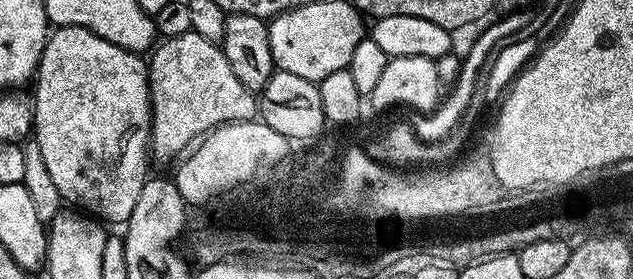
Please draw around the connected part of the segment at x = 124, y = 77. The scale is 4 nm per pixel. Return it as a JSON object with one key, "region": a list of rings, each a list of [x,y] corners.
{"region":[[[60,26],[54,27],[52,31],[50,31],[46,41],[45,41],[45,49],[43,50],[43,54],[41,55],[41,60],[37,63],[37,74],[35,77],[35,85],[37,84],[37,89],[34,92],[31,92],[31,99],[33,101],[33,131],[31,133],[32,139],[39,146],[39,154],[43,154],[43,162],[47,166],[47,174],[51,174],[51,179],[55,182],[55,190],[59,190],[59,194],[61,195],[62,201],[66,205],[72,206],[74,209],[80,210],[83,213],[88,214],[91,217],[96,218],[101,222],[108,222],[110,220],[113,224],[118,224],[118,226],[124,225],[131,218],[131,210],[135,210],[135,202],[139,202],[139,190],[143,190],[143,186],[145,185],[147,179],[147,173],[145,171],[148,170],[149,164],[151,165],[151,133],[153,131],[153,102],[151,99],[151,93],[149,91],[149,65],[146,63],[144,59],[136,52],[128,52],[127,50],[123,50],[119,46],[115,46],[111,42],[107,42],[103,38],[99,38],[96,36],[94,32],[91,30],[87,30],[86,28],[80,28],[79,26],[67,26],[66,28],[62,28]]]}

